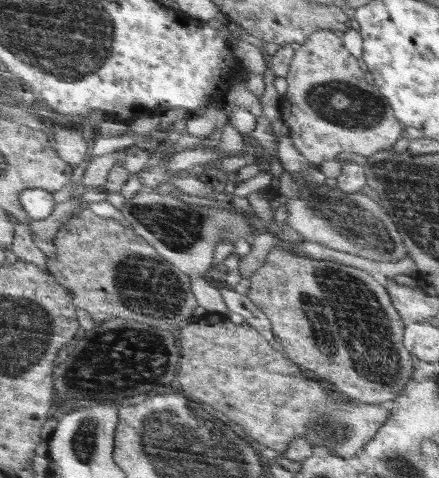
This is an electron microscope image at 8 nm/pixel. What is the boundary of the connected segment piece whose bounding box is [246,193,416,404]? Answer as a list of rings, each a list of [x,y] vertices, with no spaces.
[[[258,193],[248,194],[246,197],[250,205],[252,214],[255,215],[259,224],[266,226],[266,232],[277,236],[281,243],[278,243],[275,248],[267,254],[265,264],[260,267],[250,278],[250,290],[248,290],[247,297],[268,317],[271,322],[271,331],[274,338],[278,339],[278,345],[283,349],[283,352],[289,354],[290,359],[293,362],[301,364],[306,370],[314,372],[318,379],[331,382],[342,393],[345,400],[352,400],[353,402],[359,402],[364,404],[387,404],[392,400],[401,396],[405,390],[405,386],[413,380],[414,370],[416,364],[412,362],[412,355],[409,350],[406,350],[404,345],[404,330],[405,323],[401,318],[401,315],[397,313],[397,309],[393,306],[393,301],[390,297],[387,287],[377,276],[371,275],[369,272],[360,270],[358,267],[346,266],[344,262],[328,261],[318,258],[308,258],[305,255],[300,255],[296,251],[291,249],[293,244],[300,244],[304,241],[303,236],[295,231],[291,226],[283,224],[281,226],[276,225],[276,221],[273,217],[273,209],[271,202],[266,196],[260,196]]]

